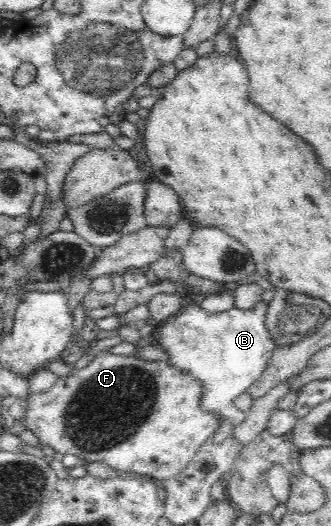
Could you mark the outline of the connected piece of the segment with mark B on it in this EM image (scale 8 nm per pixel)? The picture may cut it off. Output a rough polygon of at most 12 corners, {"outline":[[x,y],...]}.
{"outline":[[188,300],[160,326],[164,364],[202,386],[234,426],[234,401],[276,348],[267,303],[208,312]]}

